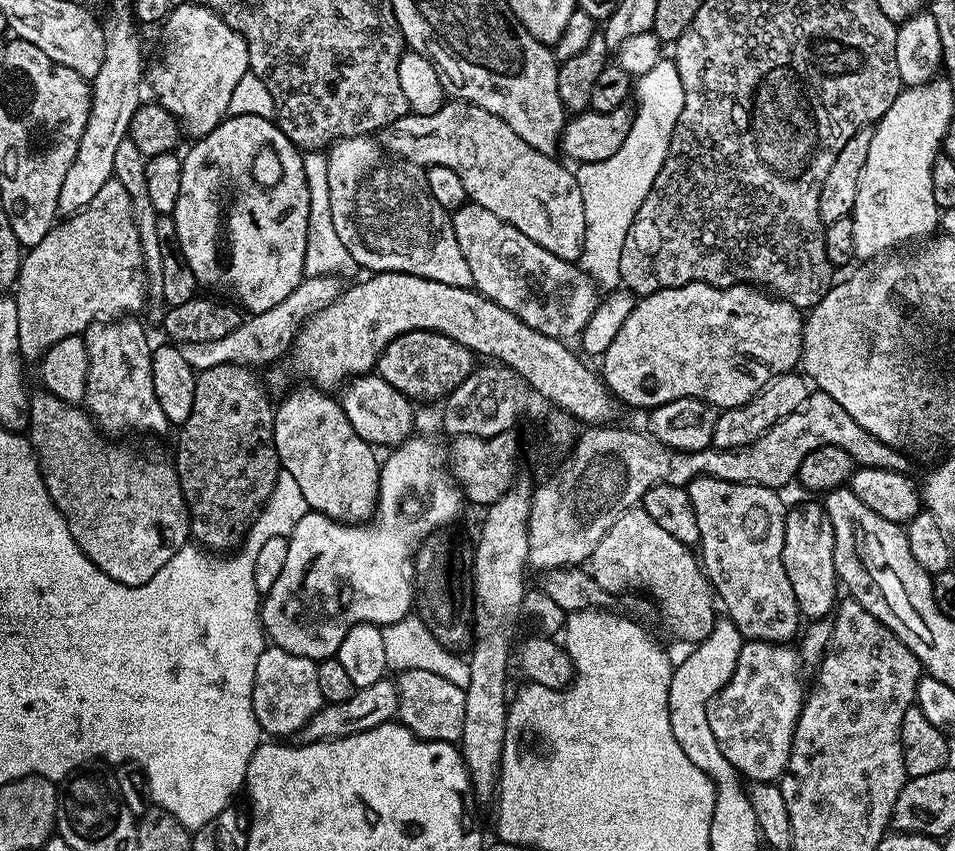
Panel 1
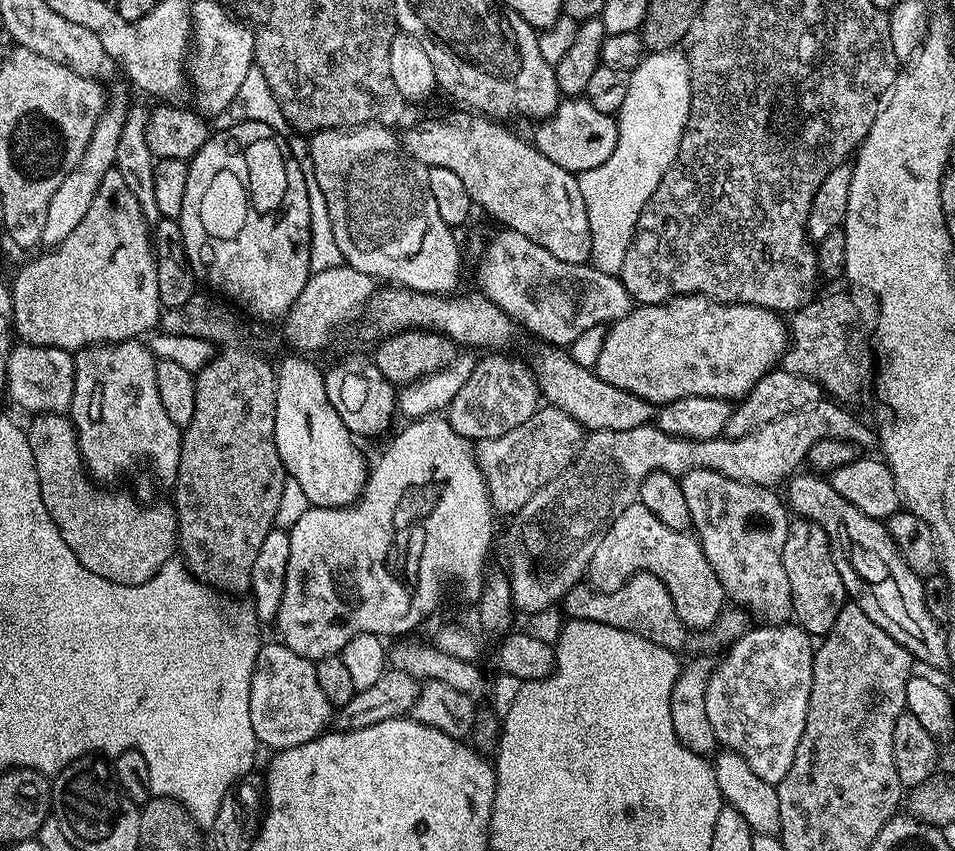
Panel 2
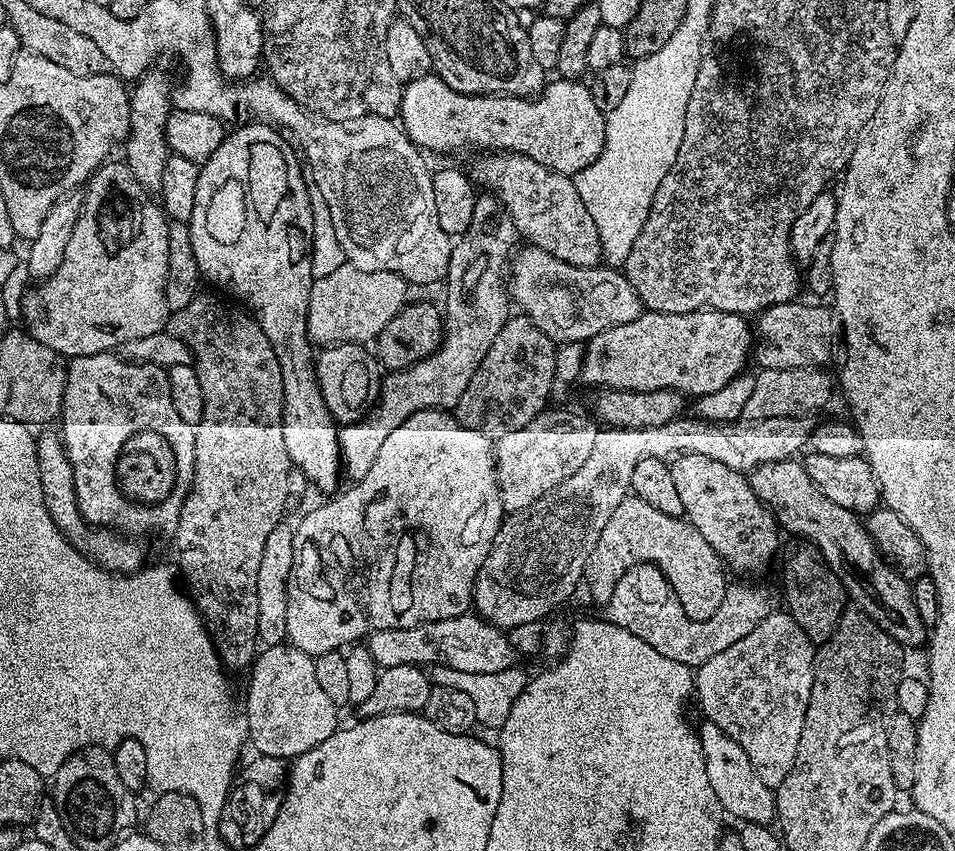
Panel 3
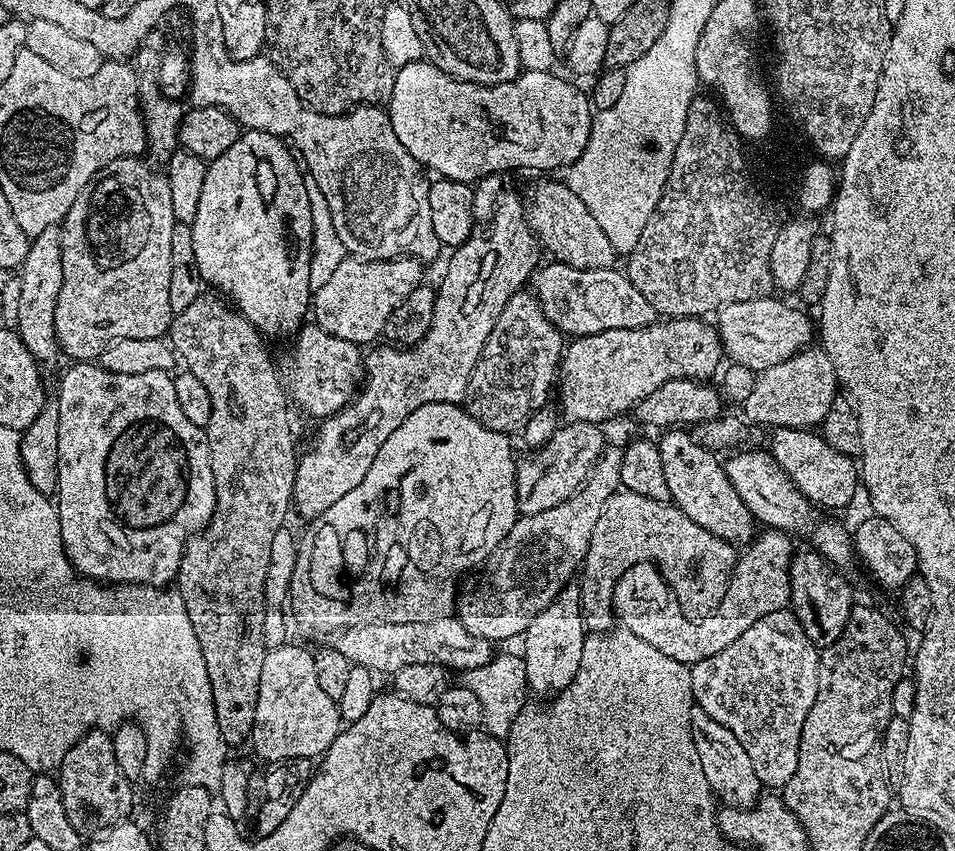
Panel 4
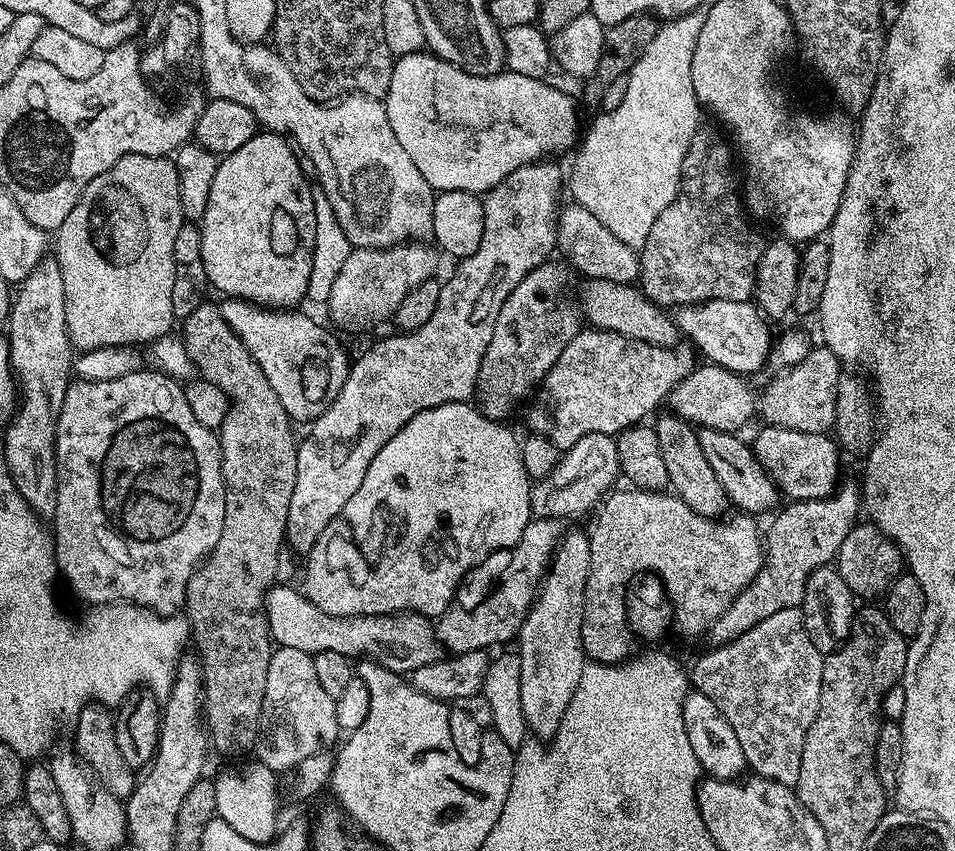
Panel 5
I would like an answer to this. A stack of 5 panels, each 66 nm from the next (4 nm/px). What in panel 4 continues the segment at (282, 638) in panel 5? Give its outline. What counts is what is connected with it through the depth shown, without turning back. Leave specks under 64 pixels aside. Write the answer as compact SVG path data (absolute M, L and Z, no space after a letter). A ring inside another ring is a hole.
M455 615L434 622L370 622L346 628L335 637L334 646L338 654L346 654L352 665L388 674L402 670L402 666L415 664L439 664L448 670L457 668L457 673L463 674L478 666L486 666L494 655L493 641L470 634Z

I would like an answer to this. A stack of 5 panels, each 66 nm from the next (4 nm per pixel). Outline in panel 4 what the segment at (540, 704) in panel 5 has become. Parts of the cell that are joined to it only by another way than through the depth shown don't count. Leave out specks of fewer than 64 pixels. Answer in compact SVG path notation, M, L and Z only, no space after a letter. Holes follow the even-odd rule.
M570 583L561 590L558 598L554 598L554 602L550 602L550 606L546 606L546 610L542 610L542 614L538 614L538 618L534 618L534 622L530 622L522 637L522 655L526 662L528 687L535 695L537 692L544 696L540 698L548 698L566 690L570 682L574 682L582 662L585 635L584 611L580 609L580 589L575 583Z

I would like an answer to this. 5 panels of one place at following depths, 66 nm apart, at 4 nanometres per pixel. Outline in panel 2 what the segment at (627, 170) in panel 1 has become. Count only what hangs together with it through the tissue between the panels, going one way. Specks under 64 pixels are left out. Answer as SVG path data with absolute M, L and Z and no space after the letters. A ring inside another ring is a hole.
M675 47L661 52L648 52L640 63L631 69L630 90L618 113L618 140L614 146L614 154L610 154L610 158L606 158L602 166L594 166L594 170L586 170L576 176L578 190L582 190L582 202L586 202L586 218L590 218L590 263L593 268L611 276L620 275L622 262L626 262L626 250L631 246L632 238L636 234L636 224L658 182L662 182L666 170L674 162L678 146L682 142L682 134L692 105L692 79L688 69L688 57L680 51L679 47Z

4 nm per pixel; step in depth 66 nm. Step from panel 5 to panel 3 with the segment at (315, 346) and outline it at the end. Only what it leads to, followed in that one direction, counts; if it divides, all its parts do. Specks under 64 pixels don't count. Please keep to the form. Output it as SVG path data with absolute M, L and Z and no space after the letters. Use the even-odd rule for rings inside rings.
M334 344L323 349L324 352L315 357L316 378L322 392L322 398L336 419L337 425L354 424L357 420L364 419L365 412L372 407L382 383L382 365L371 351L367 352L364 344Z

